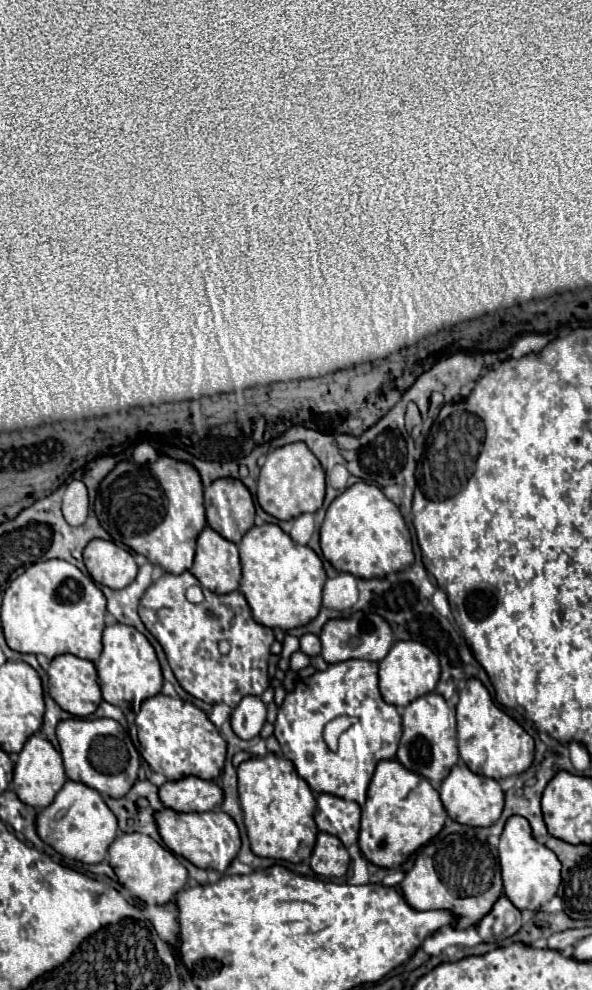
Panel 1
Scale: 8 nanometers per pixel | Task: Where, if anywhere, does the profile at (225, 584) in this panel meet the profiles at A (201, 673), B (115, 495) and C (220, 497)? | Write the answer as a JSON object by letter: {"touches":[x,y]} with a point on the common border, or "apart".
{"A":{"touches":[221,593]},"B":{"touches":[195,546]},"C":{"touches":[221,535]}}

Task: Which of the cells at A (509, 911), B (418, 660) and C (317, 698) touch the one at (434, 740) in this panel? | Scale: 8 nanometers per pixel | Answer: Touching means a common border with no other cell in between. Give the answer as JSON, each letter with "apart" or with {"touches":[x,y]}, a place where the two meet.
{"A":"apart","B":{"touches":[417,697]},"C":{"touches":[401,733]}}

